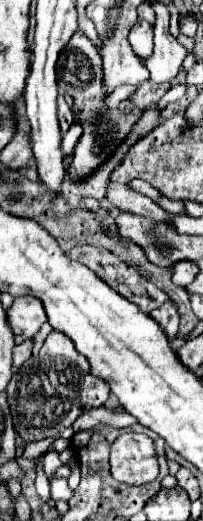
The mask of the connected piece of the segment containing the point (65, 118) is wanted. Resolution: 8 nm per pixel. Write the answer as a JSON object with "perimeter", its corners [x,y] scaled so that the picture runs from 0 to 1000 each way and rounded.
{"perimeter":[[[291,182],[291,186],[281,186],[281,221],[291,221],[300,251],[320,255],[320,251],[350,244],[350,236],[360,236],[360,217],[350,217],[350,209],[330,205],[330,198],[320,198],[320,186],[310,186],[310,182]]]}

